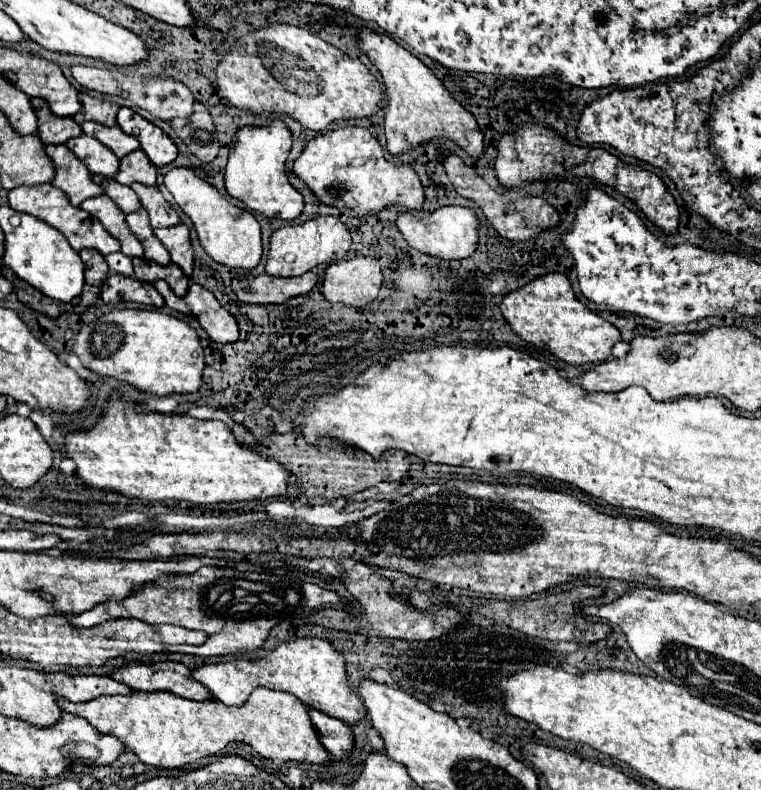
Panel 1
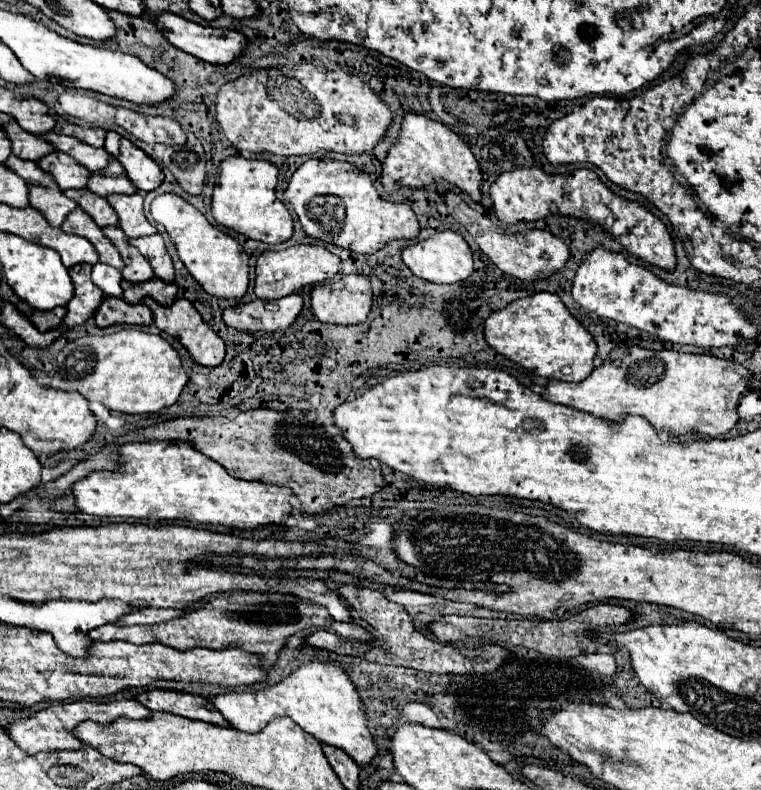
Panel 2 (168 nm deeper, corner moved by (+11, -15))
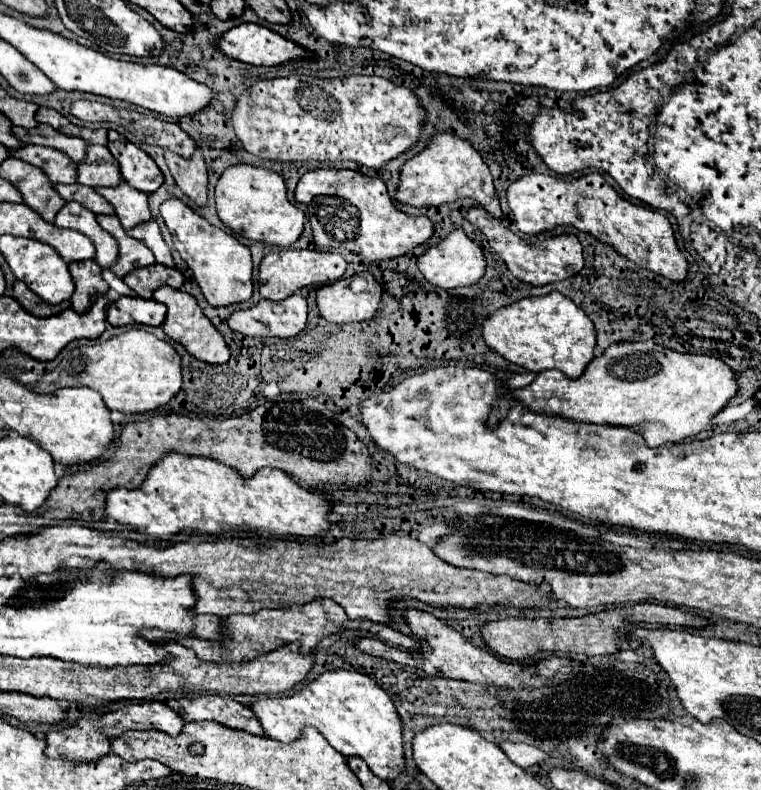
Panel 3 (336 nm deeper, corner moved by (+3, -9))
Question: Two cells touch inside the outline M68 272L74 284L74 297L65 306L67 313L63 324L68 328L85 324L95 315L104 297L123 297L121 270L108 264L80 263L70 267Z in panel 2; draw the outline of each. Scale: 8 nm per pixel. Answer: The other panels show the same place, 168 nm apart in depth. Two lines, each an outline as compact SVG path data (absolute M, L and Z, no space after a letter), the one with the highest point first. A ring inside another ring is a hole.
M98 261L98 263L92 265L91 279L92 283L102 291L105 297L123 297L123 290L121 288L121 280L123 278L121 270Z
M86 263L76 264L68 269L74 284L74 297L65 306L67 313L63 324L68 328L85 324L86 320L95 315L105 297L102 291L92 283L91 270L92 265Z

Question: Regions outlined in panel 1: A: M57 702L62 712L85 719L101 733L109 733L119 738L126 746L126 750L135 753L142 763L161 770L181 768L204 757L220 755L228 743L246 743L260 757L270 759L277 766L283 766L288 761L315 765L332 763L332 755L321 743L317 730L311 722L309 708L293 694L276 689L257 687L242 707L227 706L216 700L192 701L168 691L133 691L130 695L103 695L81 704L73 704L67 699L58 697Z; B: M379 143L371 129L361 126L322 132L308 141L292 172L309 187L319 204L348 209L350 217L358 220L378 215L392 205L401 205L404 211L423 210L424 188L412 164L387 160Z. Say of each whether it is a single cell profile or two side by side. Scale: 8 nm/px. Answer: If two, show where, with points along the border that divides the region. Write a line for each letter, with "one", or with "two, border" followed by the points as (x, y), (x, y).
A: one
B: one

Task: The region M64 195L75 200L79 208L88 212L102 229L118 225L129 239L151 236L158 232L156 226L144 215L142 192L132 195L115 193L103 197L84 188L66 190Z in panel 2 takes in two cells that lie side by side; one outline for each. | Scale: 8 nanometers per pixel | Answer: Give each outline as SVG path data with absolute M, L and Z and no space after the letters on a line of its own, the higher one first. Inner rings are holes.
M88 188L71 189L64 191L67 198L75 200L79 208L88 212L90 217L100 226L115 226L118 224L116 211L113 211L108 200L103 196L98 196Z
M142 192L125 195L111 194L105 197L113 211L116 211L118 226L127 238L140 238L157 234L153 226L144 215Z

